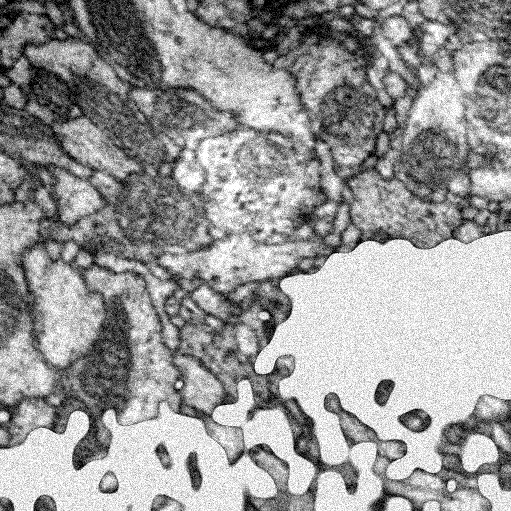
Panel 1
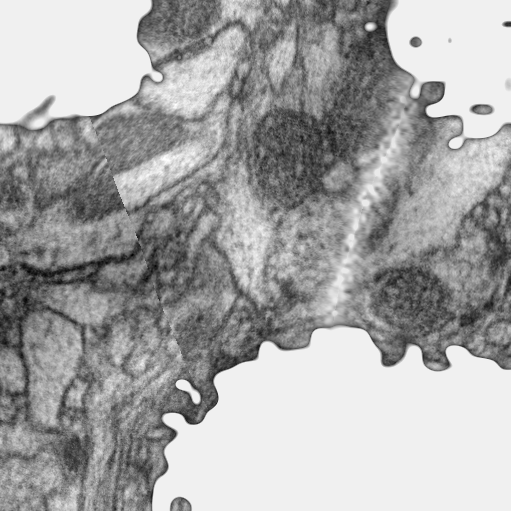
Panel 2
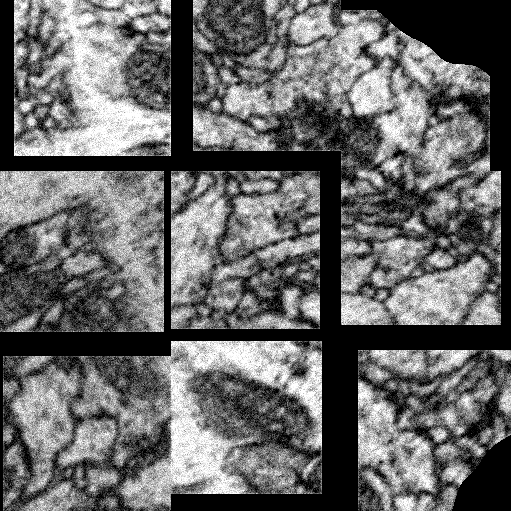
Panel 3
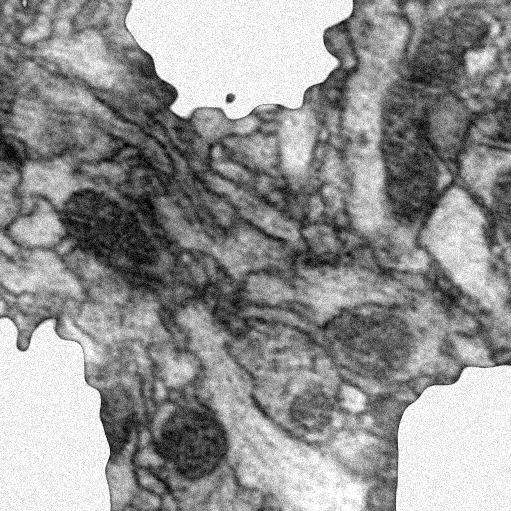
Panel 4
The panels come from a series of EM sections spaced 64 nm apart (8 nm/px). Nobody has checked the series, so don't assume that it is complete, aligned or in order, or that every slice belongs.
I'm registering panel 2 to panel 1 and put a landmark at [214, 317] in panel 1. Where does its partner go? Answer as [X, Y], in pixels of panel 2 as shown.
[188, 239]

